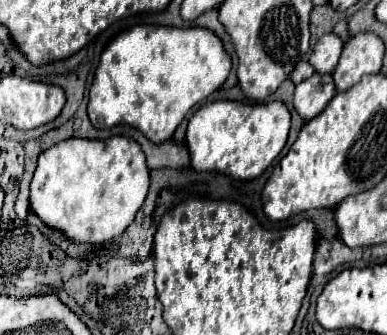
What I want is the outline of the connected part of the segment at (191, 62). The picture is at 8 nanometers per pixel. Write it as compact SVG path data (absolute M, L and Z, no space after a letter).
M139 24L139 26L133 26L125 32L121 32L107 48L105 52L101 54L101 62L97 66L97 72L95 72L95 80L93 80L93 86L91 86L91 92L89 92L89 120L95 128L99 130L105 130L105 128L111 128L115 124L131 124L135 126L137 130L141 130L145 134L147 140L159 144L159 142L165 142L173 136L173 132L177 130L177 126L181 124L181 120L185 118L185 114L195 106L199 104L201 100L205 100L211 92L215 92L229 76L229 70L231 70L231 56L227 54L227 50L223 48L223 42L219 40L219 36L215 32L211 32L209 28L175 28L175 26L149 26L149 24Z

